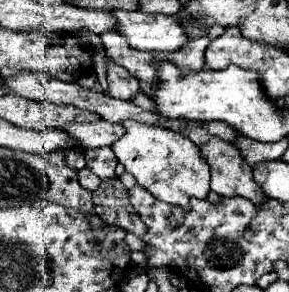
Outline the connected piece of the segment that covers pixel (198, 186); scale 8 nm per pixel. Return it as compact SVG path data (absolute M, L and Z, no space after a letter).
M137 121L123 123L127 133L113 143L113 153L117 155L117 161L125 165L125 171L129 171L141 187L151 191L151 195L159 201L179 205L189 211L191 197L195 199L207 199L209 195L209 179L211 169L207 161L201 157L199 145L189 141L181 133L173 133L169 129L143 125Z

